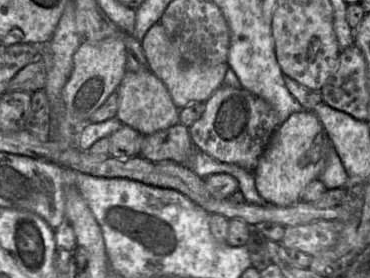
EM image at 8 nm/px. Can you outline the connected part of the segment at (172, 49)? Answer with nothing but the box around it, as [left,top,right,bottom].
[141,22,230,110]

